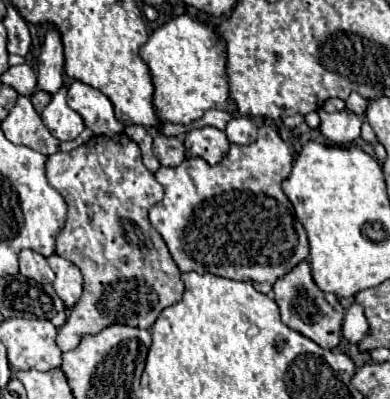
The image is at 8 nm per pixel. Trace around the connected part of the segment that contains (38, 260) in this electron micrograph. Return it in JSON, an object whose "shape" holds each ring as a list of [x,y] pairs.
{"shape":[[[34,250],[20,252],[20,274],[28,276],[40,284],[54,280],[54,272],[50,270],[46,258]]]}

